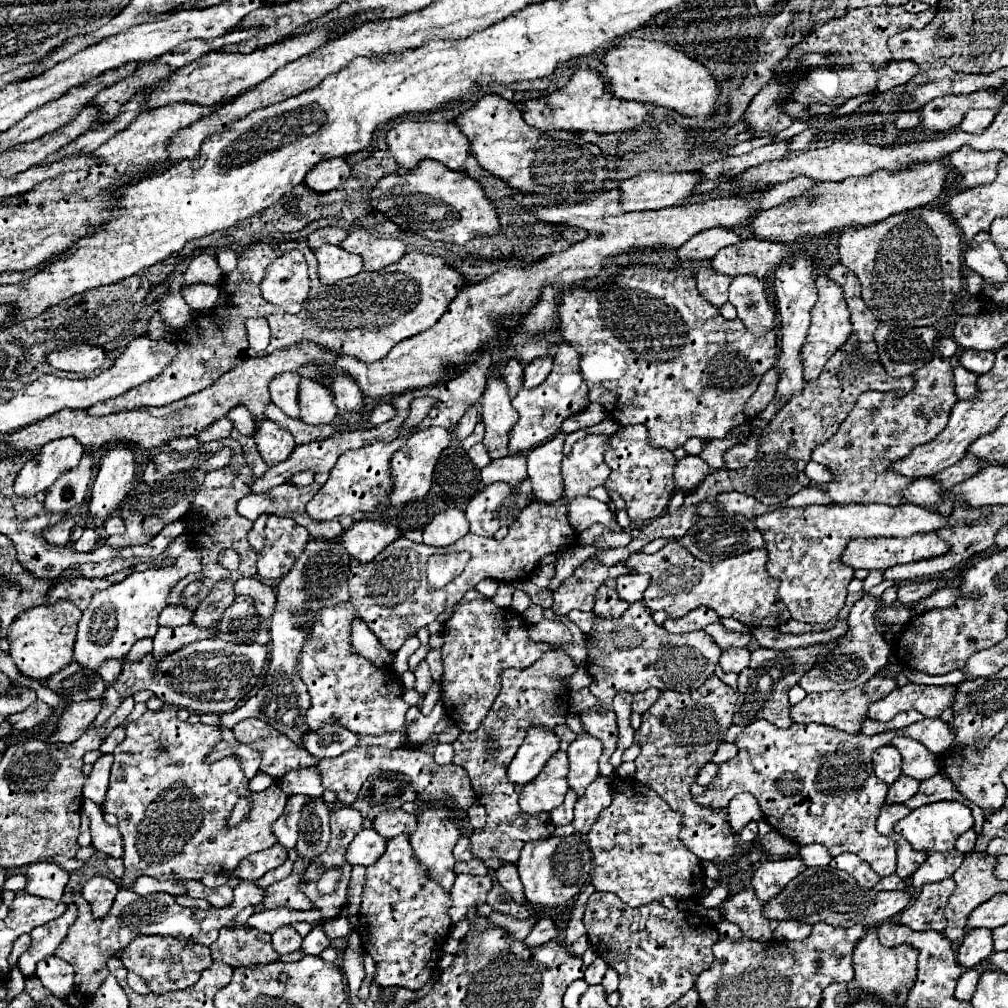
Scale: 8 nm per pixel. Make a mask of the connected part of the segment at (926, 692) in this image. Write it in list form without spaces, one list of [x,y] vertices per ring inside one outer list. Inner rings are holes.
[[[906,684],[896,688],[886,698],[876,700],[868,708],[868,716],[874,720],[892,720],[898,712],[918,710],[926,718],[938,718],[952,706],[952,686],[918,686]]]

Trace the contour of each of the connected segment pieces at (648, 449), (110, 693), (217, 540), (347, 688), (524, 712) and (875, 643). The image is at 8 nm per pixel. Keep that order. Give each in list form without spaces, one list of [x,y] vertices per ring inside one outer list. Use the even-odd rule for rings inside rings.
[[[646,426],[620,428],[620,432],[612,438],[604,458],[612,470],[610,478],[606,480],[606,490],[614,490],[622,496],[630,522],[648,522],[666,512],[668,500],[672,496],[672,466],[676,464],[676,458],[670,450],[650,446]]]
[[[210,638],[192,642],[170,654],[162,662],[154,662],[150,654],[140,662],[124,662],[124,674],[120,676],[120,682],[106,688],[104,692],[104,706],[94,720],[94,726],[104,726],[114,710],[120,706],[122,698],[132,696],[136,690],[150,690],[164,704],[186,708],[198,714],[224,714],[228,710],[234,710],[244,700],[244,696],[248,698],[248,692],[256,684],[256,678],[266,664],[266,654],[268,650],[258,644],[234,644]]]
[[[226,438],[226,440],[214,442],[214,446],[230,446],[232,452],[234,452],[232,462],[230,462],[230,466],[226,466],[226,468],[222,468],[222,470],[216,470],[216,472],[206,474],[204,484],[200,486],[200,490],[198,490],[194,502],[190,504],[188,512],[186,512],[184,518],[182,518],[182,522],[188,524],[188,532],[186,532],[186,534],[188,534],[188,538],[190,538],[190,546],[192,546],[192,548],[200,554],[200,558],[202,558],[202,572],[200,574],[189,574],[180,580],[172,587],[167,598],[168,605],[178,603],[186,604],[188,610],[192,610],[192,612],[200,606],[200,602],[202,602],[202,600],[206,598],[206,594],[216,586],[216,582],[220,582],[220,580],[232,580],[232,582],[236,582],[236,580],[240,580],[240,578],[250,578],[250,576],[254,576],[254,574],[256,574],[256,560],[258,560],[256,552],[248,546],[248,540],[246,540],[246,534],[248,534],[248,530],[252,528],[252,522],[236,512],[238,500],[252,492],[252,482],[256,480],[256,478],[254,478],[254,472],[252,472],[250,466],[246,464],[242,446],[240,446],[236,440]],[[226,548],[232,548],[232,550],[236,550],[236,552],[240,554],[240,568],[234,570],[234,572],[230,572],[230,570],[226,570],[226,568],[222,568],[222,566],[218,564],[218,554],[220,554],[222,550],[226,550]],[[194,580],[200,580],[200,582],[202,582],[202,590],[200,590],[196,596],[192,596],[192,598],[182,599],[182,590],[184,590],[188,584],[194,582]]]
[[[352,604],[330,606],[316,614],[308,642],[298,658],[298,670],[302,682],[308,686],[310,708],[306,722],[310,730],[316,730],[328,718],[340,718],[340,722],[356,734],[384,734],[400,730],[404,732],[404,714],[410,708],[402,702],[402,686],[392,674],[378,670],[372,662],[352,652],[350,646],[350,622],[356,616]]]
[[[548,650],[538,662],[528,668],[504,670],[502,690],[496,696],[480,728],[476,732],[462,732],[452,744],[454,764],[462,766],[468,772],[476,798],[488,814],[486,828],[482,832],[472,832],[470,836],[474,858],[500,858],[506,862],[516,862],[526,842],[546,840],[554,834],[554,826],[548,814],[528,816],[520,810],[520,788],[512,786],[512,782],[506,780],[506,768],[510,766],[512,756],[516,754],[526,732],[532,726],[544,726],[548,730],[554,730],[558,724],[566,722],[566,706],[562,704],[570,704],[570,688],[566,682],[574,672],[574,660],[560,650]]]
[[[864,596],[860,598],[848,616],[848,630],[844,636],[834,638],[834,648],[830,654],[820,656],[820,660],[800,678],[798,686],[810,692],[828,692],[828,690],[850,690],[866,680],[870,680],[878,670],[890,662],[890,644],[874,626],[874,612],[878,610],[878,598]]]

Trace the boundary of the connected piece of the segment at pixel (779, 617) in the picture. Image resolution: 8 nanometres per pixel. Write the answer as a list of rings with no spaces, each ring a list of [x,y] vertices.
[[[668,542],[656,554],[632,554],[626,560],[628,574],[648,574],[650,586],[644,592],[644,604],[652,610],[664,610],[670,618],[680,618],[700,606],[712,608],[718,616],[734,616],[734,620],[758,628],[778,628],[790,620],[790,612],[780,600],[778,580],[766,572],[766,550],[750,550],[730,556],[722,562],[702,562],[694,558],[678,542]]]

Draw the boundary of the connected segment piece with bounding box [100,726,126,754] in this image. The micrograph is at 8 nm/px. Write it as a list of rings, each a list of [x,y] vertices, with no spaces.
[[[118,726],[118,728],[114,728],[106,738],[104,738],[104,742],[102,742],[102,746],[100,746],[100,750],[104,752],[104,754],[110,754],[110,752],[114,752],[114,748],[124,740],[124,736],[126,736],[126,728],[124,726]]]

